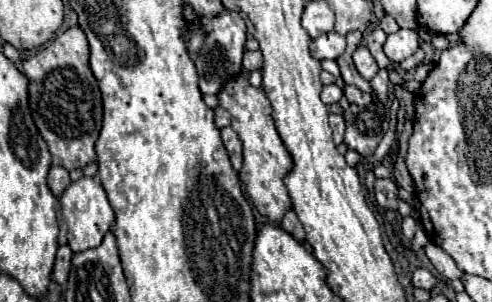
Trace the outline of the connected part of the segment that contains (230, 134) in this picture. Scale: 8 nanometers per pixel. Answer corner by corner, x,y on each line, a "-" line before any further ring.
232,127
222,129
222,141
224,141
224,147
226,147
228,155
230,155
232,167
236,171
240,171
240,167
242,167
242,141
238,139
238,135
234,133

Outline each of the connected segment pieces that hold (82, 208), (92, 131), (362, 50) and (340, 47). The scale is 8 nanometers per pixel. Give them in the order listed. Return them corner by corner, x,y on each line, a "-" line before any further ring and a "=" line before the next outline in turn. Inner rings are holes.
82,177
82,179
70,183
60,197
60,209
62,209
62,217
68,225
68,245
74,253
98,247
102,243
104,235
114,225
114,217
116,217
114,209
110,207
110,203
106,199
106,191
104,191
102,183
94,177
=
72,27
56,35
52,43
24,61
24,75
28,77
30,115
48,145
52,165
72,171
94,163
94,143
102,127
102,99
88,67
88,39
84,31
=
360,45
360,47
354,51
352,59
354,59
354,65
356,65
358,73
360,73
366,81
370,81
370,79
378,73
378,65
376,65
374,57
370,55
370,51
368,51
364,45
=
324,33
310,43
310,53
316,59
336,59
344,53
346,39
338,33

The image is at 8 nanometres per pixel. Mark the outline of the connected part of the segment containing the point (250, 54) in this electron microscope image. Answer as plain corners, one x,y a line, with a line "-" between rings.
246,51
244,53
244,69
250,73
260,67
262,67
262,53
260,51

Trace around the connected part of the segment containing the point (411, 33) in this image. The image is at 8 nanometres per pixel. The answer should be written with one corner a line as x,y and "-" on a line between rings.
400,29
392,35
388,35
386,43
384,43
384,53
390,61
400,63
406,57
410,57
412,53
416,53
416,49
420,47
420,35
414,29

